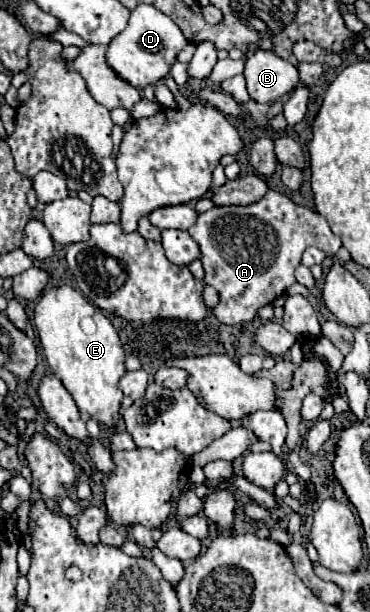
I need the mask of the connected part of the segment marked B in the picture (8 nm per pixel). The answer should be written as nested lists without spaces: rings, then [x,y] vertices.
[[[255,51],[249,55],[243,75],[247,79],[249,97],[257,103],[275,103],[299,81],[297,67],[271,55],[271,51]]]

